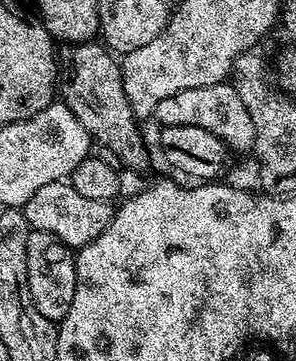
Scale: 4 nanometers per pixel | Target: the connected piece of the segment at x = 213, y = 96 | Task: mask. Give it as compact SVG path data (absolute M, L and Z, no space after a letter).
M218 82L215 86L176 92L176 96L168 96L168 100L160 100L160 104L156 104L153 117L159 118L162 126L192 124L200 128L208 128L208 132L220 136L220 140L226 143L231 151L249 151L254 145L252 116L248 116L248 108L244 108L244 100L240 100L233 85L226 82Z

